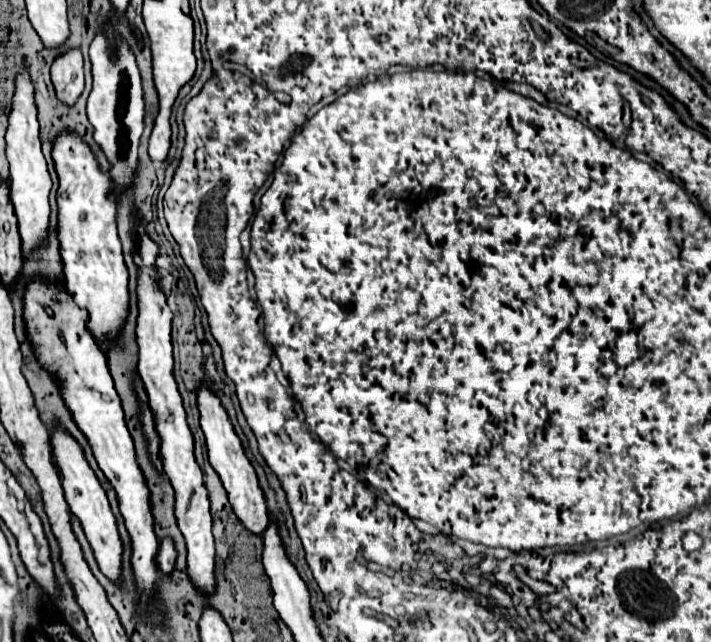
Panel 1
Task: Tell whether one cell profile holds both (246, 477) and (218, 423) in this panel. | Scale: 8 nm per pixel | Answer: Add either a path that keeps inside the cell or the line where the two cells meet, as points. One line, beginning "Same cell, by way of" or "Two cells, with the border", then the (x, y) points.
Same cell, by way of (227, 462)

